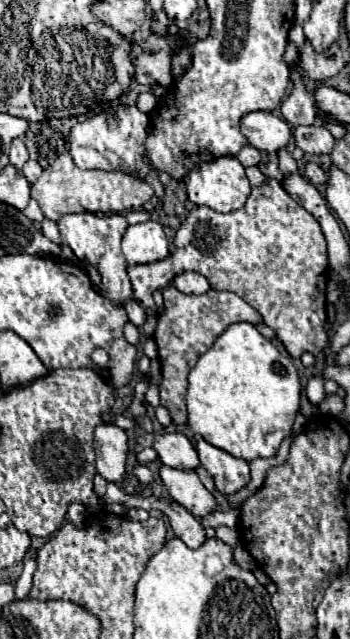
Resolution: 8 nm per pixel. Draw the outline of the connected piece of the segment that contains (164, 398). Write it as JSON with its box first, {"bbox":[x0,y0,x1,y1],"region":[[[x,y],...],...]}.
{"bbox":[154,284,262,426],"region":[[[172,284],[162,290],[164,294],[164,308],[156,316],[156,328],[154,328],[154,340],[158,346],[158,358],[160,358],[160,370],[162,370],[162,382],[160,382],[160,402],[164,408],[168,408],[172,422],[182,426],[186,424],[186,404],[184,394],[188,386],[188,372],[194,368],[196,360],[208,352],[208,348],[214,344],[216,336],[224,332],[228,324],[234,322],[250,322],[260,324],[262,316],[248,306],[240,296],[228,290],[208,290],[200,296],[188,296],[176,290]]]}

